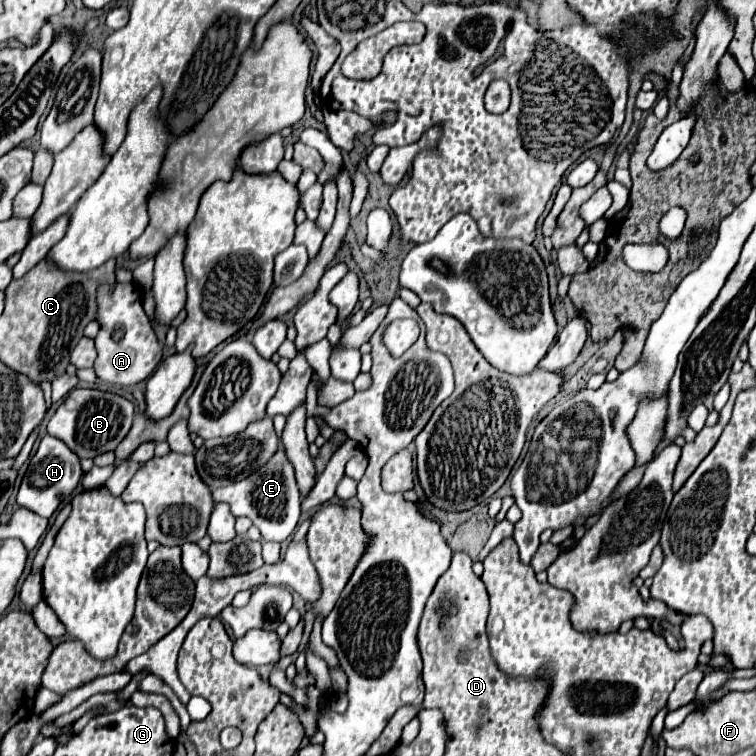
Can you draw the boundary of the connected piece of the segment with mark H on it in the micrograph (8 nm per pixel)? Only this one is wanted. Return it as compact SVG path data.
M45 435L39 443L35 457L31 459L31 463L25 471L23 483L17 493L17 503L21 507L27 507L27 509L39 513L41 517L49 519L55 513L55 509L61 505L61 501L73 493L73 489L79 485L81 477L83 477L83 469L81 469L79 457L61 439Z

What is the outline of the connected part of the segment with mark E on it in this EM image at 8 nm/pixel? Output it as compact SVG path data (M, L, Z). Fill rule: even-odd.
M279 449L273 459L263 465L259 471L255 471L253 475L249 475L247 479L233 483L233 497L229 497L231 493L227 493L227 487L221 489L211 489L213 501L221 501L227 503L233 511L235 517L249 517L253 521L253 525L261 531L261 537L265 541L285 541L297 527L299 521L299 513L301 513L301 493L297 493L297 481L293 475L293 467L287 461L283 449Z

